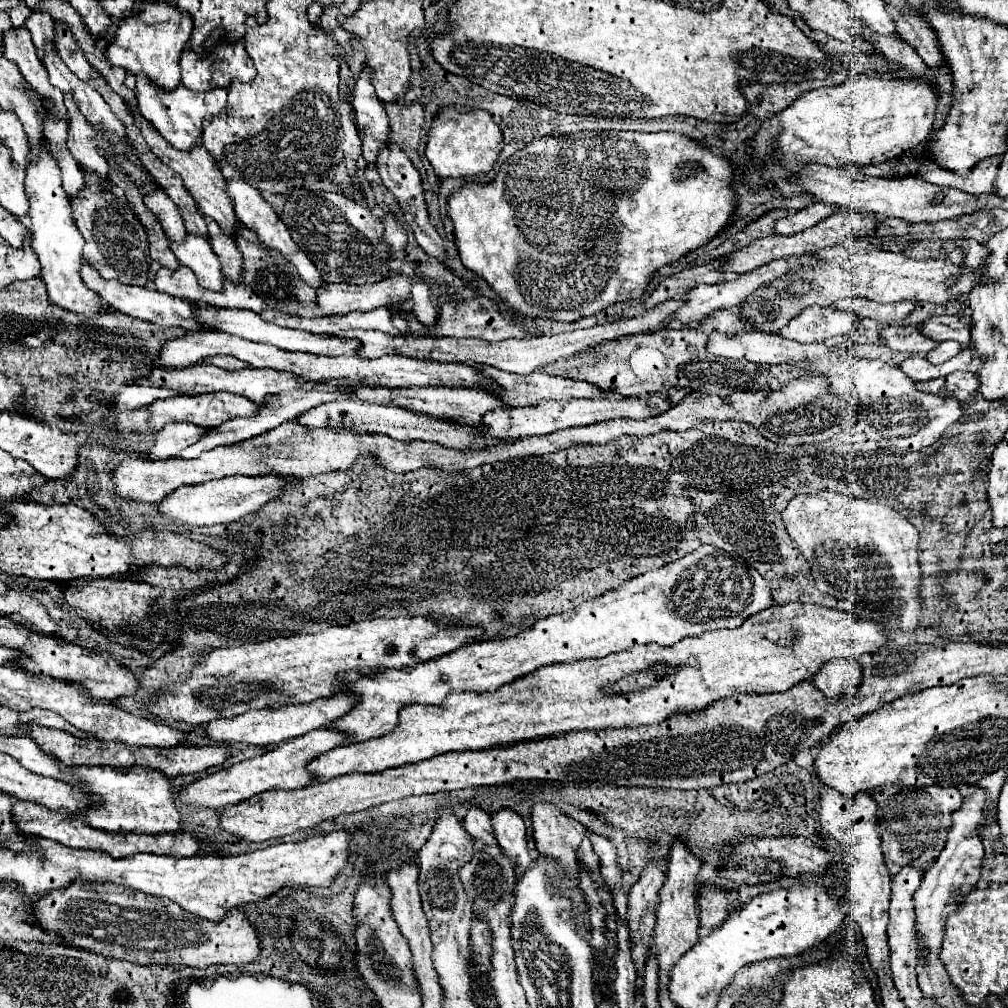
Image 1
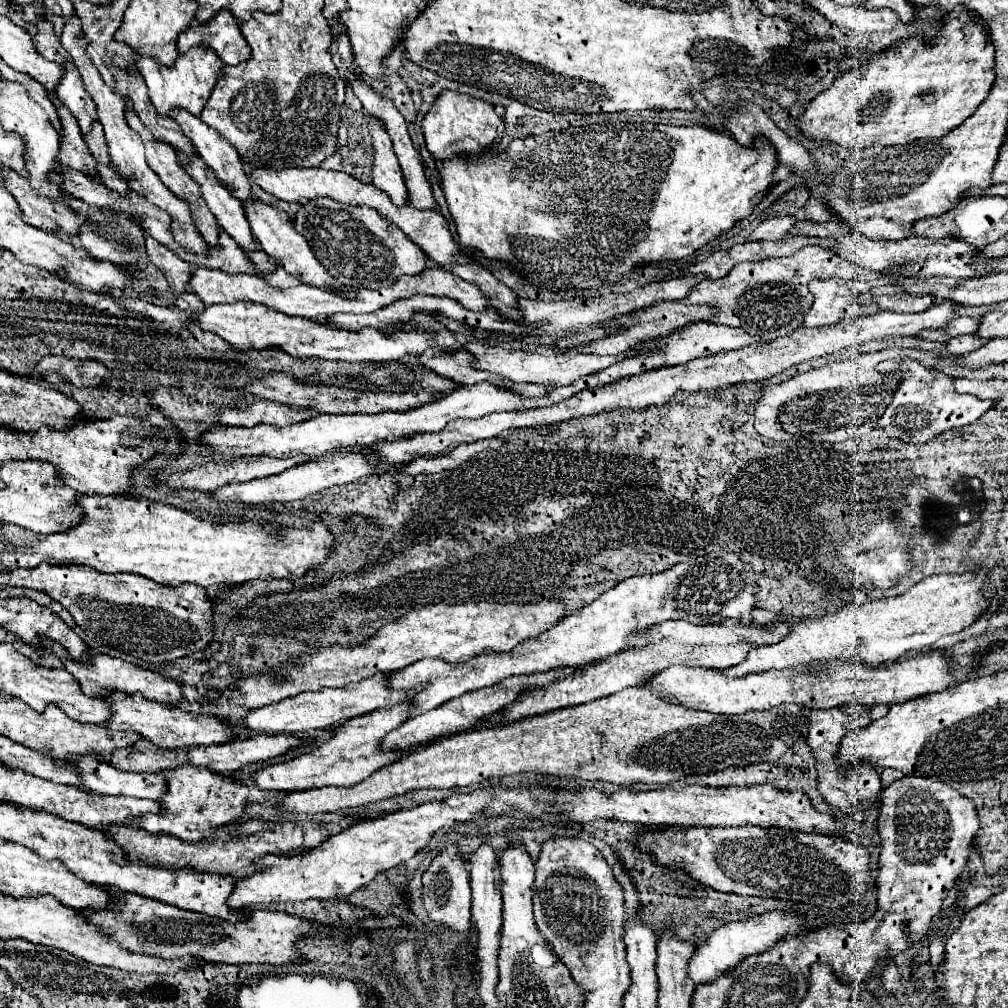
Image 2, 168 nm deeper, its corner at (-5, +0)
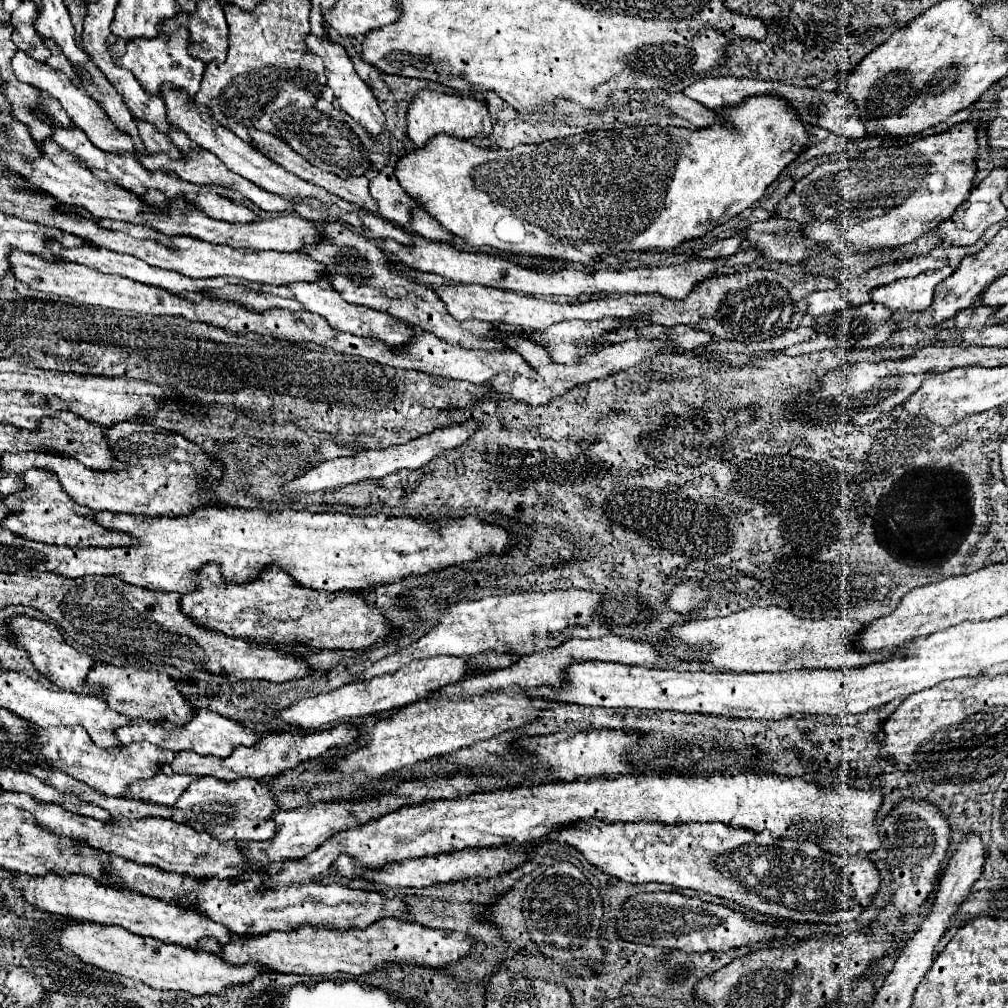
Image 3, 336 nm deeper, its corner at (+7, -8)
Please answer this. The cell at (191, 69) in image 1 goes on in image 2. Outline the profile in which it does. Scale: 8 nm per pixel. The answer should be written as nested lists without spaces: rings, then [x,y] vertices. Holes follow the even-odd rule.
[[[219,11],[207,23],[193,23],[189,29],[179,33],[177,49],[179,53],[187,53],[193,45],[207,45],[219,53],[219,59],[225,65],[239,65],[247,61],[251,49],[247,41],[241,37],[239,23],[229,11]]]

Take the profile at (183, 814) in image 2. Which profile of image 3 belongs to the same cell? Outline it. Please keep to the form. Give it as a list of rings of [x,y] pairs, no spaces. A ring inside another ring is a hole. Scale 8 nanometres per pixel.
[[[197,777],[173,805],[173,821],[205,831],[217,841],[265,841],[275,833],[273,813],[277,803],[269,787],[255,779],[221,781],[215,777]]]

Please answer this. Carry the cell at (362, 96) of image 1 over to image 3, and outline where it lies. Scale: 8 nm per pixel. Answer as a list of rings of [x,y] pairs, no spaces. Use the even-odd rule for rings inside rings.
[[[385,165],[377,175],[369,181],[369,193],[379,205],[379,215],[383,219],[389,219],[397,225],[407,227],[409,223],[409,211],[417,207],[417,201],[405,193],[405,189],[399,185],[395,177],[395,169],[391,165]]]

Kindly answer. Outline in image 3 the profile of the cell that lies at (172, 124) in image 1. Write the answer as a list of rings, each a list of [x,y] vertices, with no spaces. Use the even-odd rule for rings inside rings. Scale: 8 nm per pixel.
[[[179,29],[179,33],[173,33],[171,37],[159,35],[151,41],[129,41],[125,55],[121,55],[121,57],[115,55],[115,61],[121,67],[129,69],[149,95],[161,97],[163,87],[173,85],[173,89],[185,91],[189,95],[189,99],[193,99],[195,93],[199,91],[205,63],[201,59],[195,59],[189,53],[189,47],[191,47],[191,39],[189,39],[187,29]]]

